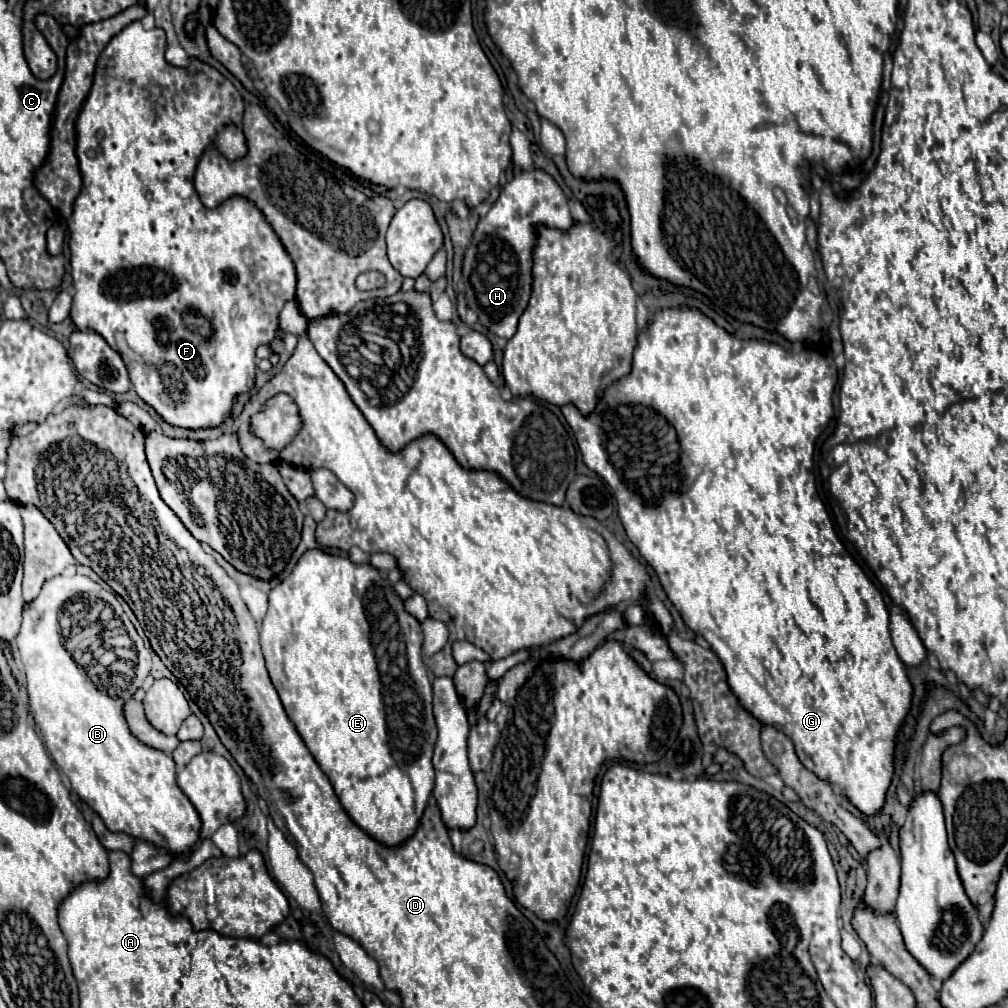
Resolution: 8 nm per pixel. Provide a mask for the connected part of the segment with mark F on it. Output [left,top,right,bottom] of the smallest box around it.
[69,21,295,429]

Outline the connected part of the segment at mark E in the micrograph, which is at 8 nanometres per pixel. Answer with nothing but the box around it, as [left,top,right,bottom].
[261,549,437,847]

